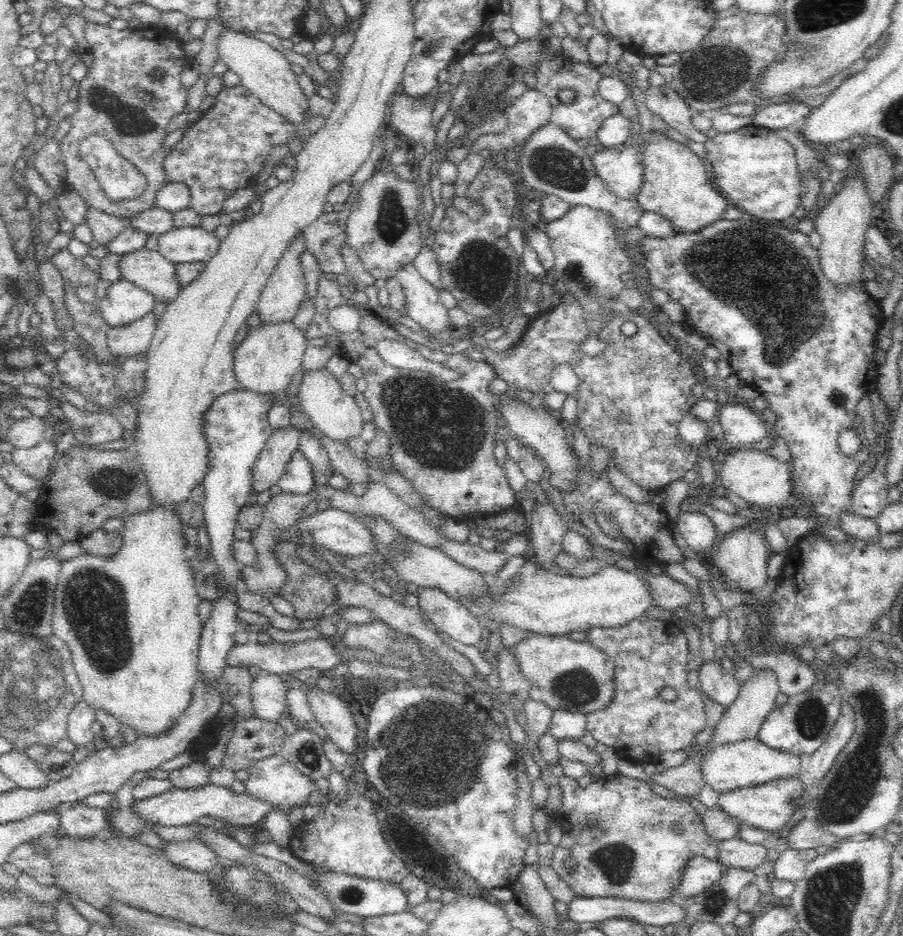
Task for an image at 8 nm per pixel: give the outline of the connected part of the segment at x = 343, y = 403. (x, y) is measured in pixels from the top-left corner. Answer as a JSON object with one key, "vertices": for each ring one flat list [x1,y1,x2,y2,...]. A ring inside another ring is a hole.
{"vertices":[[326,368,318,370,305,370,302,384,300,384,300,409,310,417,311,423,326,438,341,442,348,447,350,438,358,438,364,428,364,417,362,411,353,397,344,392,339,380,332,376]]}

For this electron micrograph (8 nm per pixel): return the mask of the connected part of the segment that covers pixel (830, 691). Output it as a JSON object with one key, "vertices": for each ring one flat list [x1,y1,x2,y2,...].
{"vertices":[[834,675,834,680,830,678,828,682,817,680,808,690,788,697,787,702,781,707,775,706,762,722,757,738,766,746,776,750,796,755,812,755,824,744,828,732,836,724,841,712,840,704,842,704,842,695,836,676]]}

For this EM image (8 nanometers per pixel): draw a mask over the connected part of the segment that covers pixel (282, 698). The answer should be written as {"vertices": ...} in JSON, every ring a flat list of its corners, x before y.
{"vertices":[[260,670,251,680,250,694,253,710,258,717,277,722,285,713,287,688,279,674]]}

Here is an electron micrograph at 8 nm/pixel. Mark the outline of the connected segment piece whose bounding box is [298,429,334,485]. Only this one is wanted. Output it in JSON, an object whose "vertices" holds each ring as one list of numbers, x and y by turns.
{"vertices":[[302,430,299,438,299,448,306,455,306,459,312,463,312,473,314,473,314,482,318,485,328,483,333,475,333,468,330,457,325,450,320,439,316,439,310,431]]}

